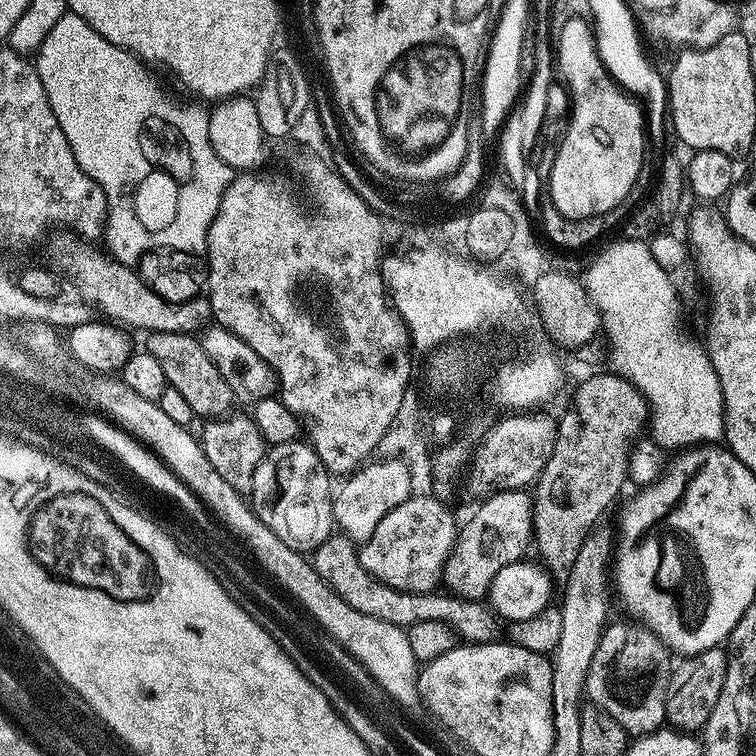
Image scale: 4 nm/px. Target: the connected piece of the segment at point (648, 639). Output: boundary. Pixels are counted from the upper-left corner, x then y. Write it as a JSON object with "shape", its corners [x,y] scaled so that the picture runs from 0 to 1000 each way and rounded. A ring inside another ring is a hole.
{"shape":[[[820,820],[816,825],[806,824],[799,832],[786,862],[786,870],[780,874],[772,914],[782,930],[802,939],[802,944],[808,944],[816,952],[817,960],[823,960],[831,968],[832,975],[840,976],[852,974],[857,968],[866,968],[880,956],[881,918],[884,903],[889,899],[892,873],[888,873],[890,869],[884,856],[868,843],[856,825],[831,820]]]}

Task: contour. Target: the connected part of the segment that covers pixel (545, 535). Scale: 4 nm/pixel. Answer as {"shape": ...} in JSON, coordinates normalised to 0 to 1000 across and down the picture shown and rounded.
{"shape":[[[790,491],[762,513],[757,536],[735,556],[733,595],[706,636],[704,660],[704,698],[706,725],[714,729],[713,739],[731,763],[746,765],[759,749],[765,726],[784,697],[795,692],[794,681],[820,656],[820,644],[832,639],[831,608],[843,583],[853,575],[860,561],[860,538],[843,513],[812,500],[808,491]]]}

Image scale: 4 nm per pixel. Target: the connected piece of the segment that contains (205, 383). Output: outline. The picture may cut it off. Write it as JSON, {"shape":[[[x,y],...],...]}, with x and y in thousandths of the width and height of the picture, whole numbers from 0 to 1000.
{"shape":[[[198,439],[193,448],[193,463],[204,474],[209,474],[209,484],[214,484],[214,495],[220,495],[222,512],[235,516],[235,521],[246,526],[258,549],[296,553],[308,544],[310,525],[304,511],[299,511],[294,495],[288,495],[288,484],[278,479],[278,468],[272,468],[258,443],[247,439]]]}

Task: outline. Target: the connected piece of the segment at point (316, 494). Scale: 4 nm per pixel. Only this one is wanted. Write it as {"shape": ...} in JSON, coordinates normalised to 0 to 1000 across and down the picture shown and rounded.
{"shape":[[[401,581],[380,582],[372,587],[358,589],[351,597],[347,611],[341,611],[341,622],[336,622],[336,643],[331,652],[333,673],[392,730],[411,733],[417,730],[426,717],[431,717],[434,709],[440,708],[442,689],[439,687],[439,657],[442,655],[442,635],[431,622],[431,616],[421,606],[421,601],[413,589]]]}

